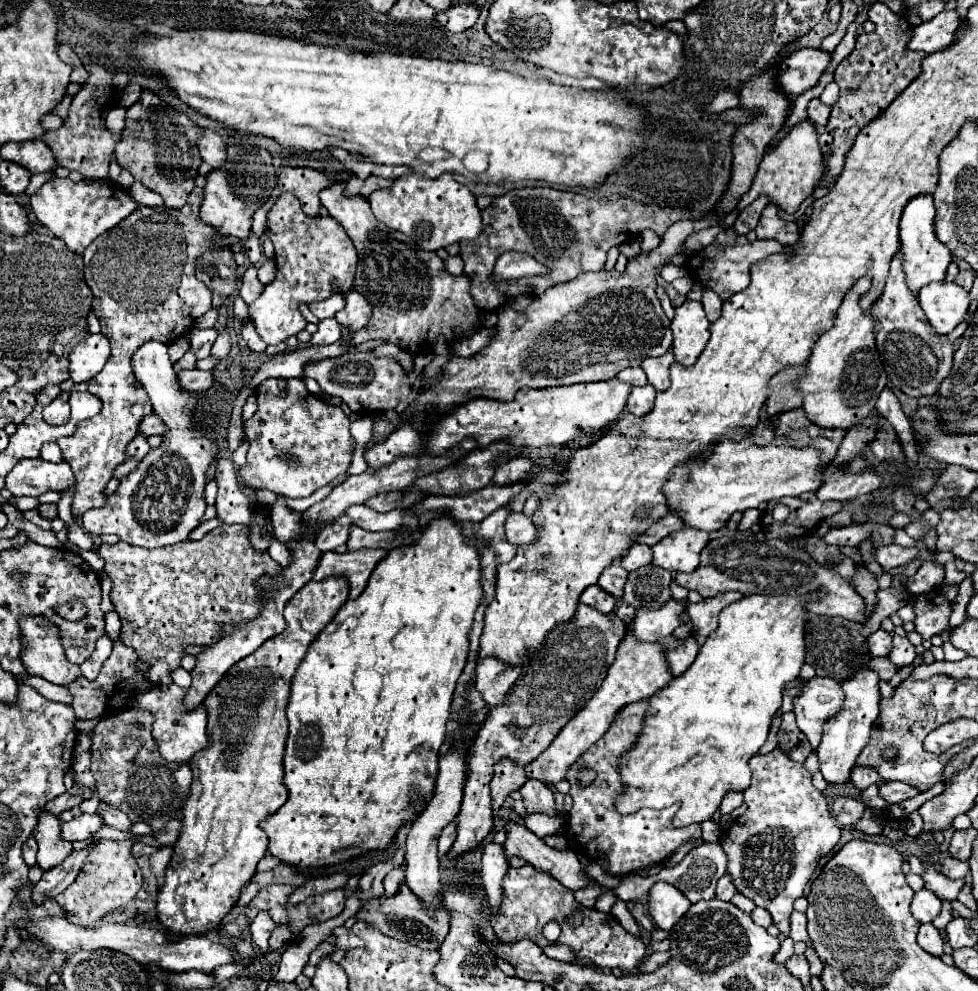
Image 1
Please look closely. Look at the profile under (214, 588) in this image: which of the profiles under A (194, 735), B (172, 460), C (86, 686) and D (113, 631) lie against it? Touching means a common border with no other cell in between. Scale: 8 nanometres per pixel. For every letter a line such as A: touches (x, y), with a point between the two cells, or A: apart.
A: touches (162, 685)
B: touches (153, 548)
C: touches (130, 647)
D: touches (120, 621)

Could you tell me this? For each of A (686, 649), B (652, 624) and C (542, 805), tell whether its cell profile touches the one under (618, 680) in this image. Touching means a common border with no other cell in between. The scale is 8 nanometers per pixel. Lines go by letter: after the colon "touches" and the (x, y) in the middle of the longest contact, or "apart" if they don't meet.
A: touches (668, 664)
B: touches (641, 641)
C: touches (540, 780)

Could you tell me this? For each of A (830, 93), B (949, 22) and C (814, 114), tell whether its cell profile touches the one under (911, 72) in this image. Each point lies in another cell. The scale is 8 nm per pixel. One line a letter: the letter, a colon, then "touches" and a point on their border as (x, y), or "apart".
A: touches (839, 91)
B: touches (912, 49)
C: touches (829, 117)

